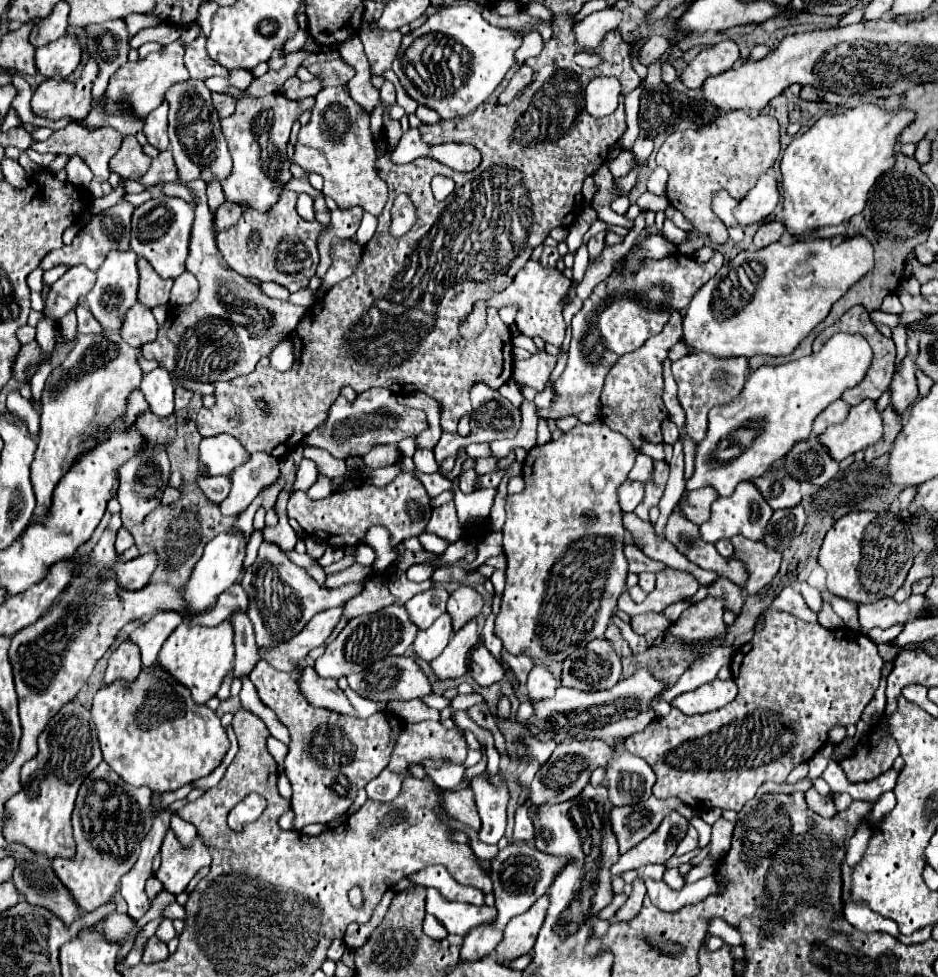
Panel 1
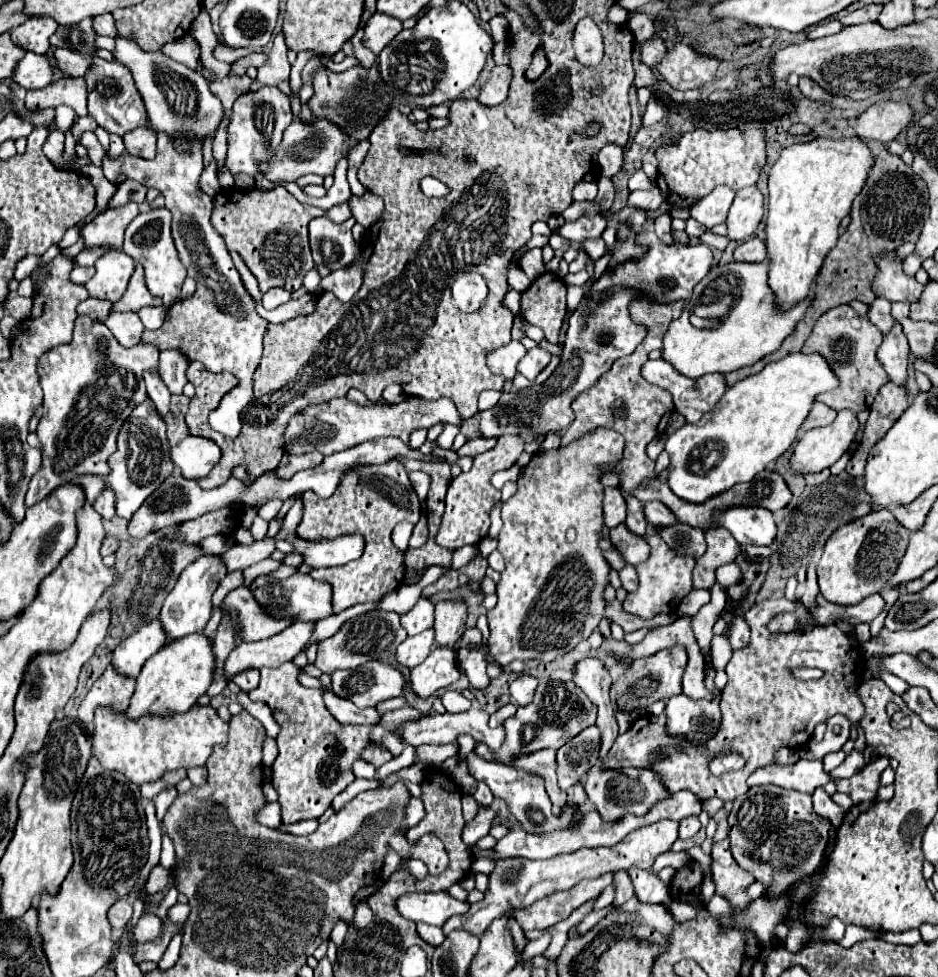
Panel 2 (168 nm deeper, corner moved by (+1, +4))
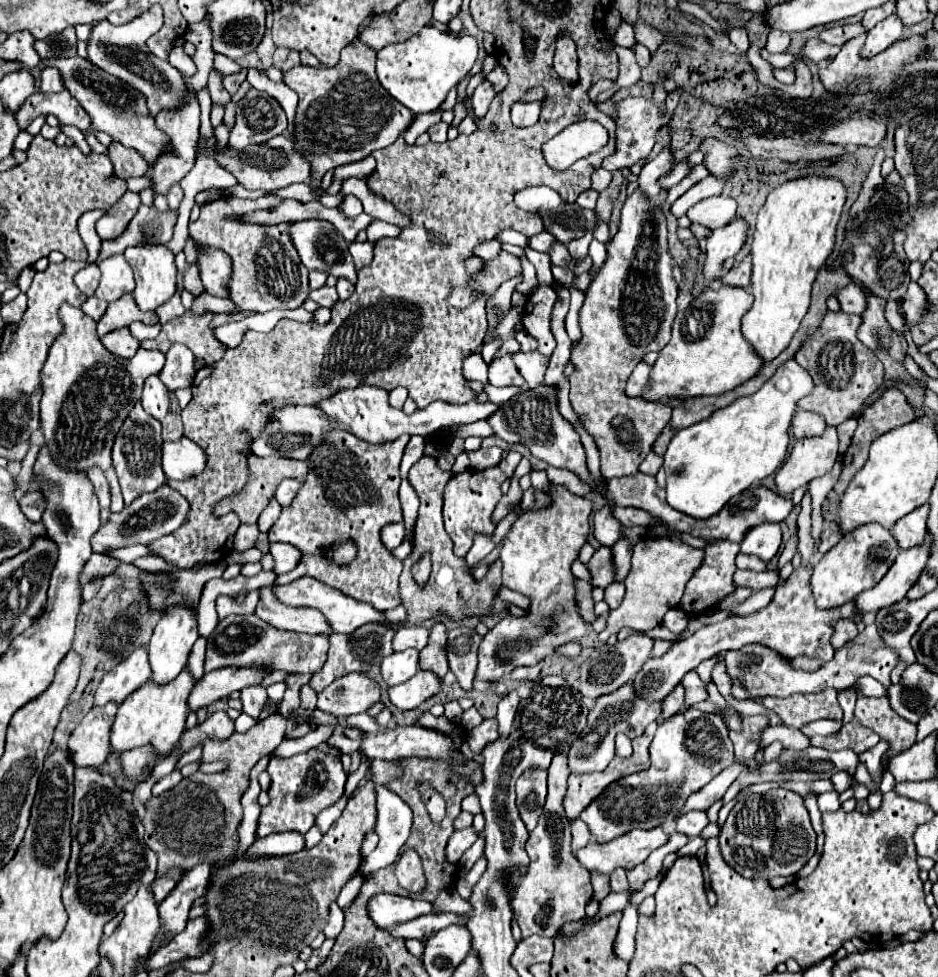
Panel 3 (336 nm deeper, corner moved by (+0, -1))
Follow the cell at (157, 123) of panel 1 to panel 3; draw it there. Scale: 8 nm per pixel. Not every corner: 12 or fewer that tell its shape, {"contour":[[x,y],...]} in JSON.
{"contour":[[121,142],[109,146],[119,178],[145,176],[147,160]]}

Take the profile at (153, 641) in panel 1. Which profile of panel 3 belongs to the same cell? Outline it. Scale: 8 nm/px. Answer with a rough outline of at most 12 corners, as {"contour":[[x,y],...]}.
{"contour":[[139,646],[95,692],[95,704],[123,702],[151,678],[147,646]]}

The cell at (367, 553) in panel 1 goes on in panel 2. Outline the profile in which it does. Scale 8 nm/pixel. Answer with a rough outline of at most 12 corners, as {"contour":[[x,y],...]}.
{"contour":[[364,537],[292,539],[308,567],[340,567],[364,553]]}

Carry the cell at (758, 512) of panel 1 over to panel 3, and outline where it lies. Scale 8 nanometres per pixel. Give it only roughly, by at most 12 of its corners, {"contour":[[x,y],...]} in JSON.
{"contour":[[779,524],[745,532],[741,552],[769,562],[781,546]]}

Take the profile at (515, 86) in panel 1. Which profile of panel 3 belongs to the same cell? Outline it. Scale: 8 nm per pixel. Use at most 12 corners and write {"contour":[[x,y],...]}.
{"contour":[[489,80],[475,88],[471,96],[475,114],[485,116],[495,98]]}

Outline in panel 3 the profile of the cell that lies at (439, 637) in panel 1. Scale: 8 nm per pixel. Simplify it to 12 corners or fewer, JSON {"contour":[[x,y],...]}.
{"contour":[[417,648],[395,652],[381,662],[389,686],[419,670]]}

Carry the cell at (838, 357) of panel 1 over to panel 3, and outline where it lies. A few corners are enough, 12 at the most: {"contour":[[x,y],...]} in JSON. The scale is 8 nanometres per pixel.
{"contour":[[795,360],[755,394],[673,436],[669,506],[693,518],[783,464],[797,400]]}

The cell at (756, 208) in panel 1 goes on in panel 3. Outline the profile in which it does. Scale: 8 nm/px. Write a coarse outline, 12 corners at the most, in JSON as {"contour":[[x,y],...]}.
{"contour":[[741,216],[707,238],[705,278],[741,250],[749,224]]}

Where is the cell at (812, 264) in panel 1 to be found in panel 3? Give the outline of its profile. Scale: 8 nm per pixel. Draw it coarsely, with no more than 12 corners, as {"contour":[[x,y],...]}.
{"contour":[[723,284],[693,306],[713,314],[699,340],[681,322],[643,398],[723,394],[763,362],[741,332],[753,294]]}

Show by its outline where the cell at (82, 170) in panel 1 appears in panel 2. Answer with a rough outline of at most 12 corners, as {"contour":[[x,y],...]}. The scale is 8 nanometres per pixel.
{"contour":[[92,117],[77,118],[71,132],[76,142],[84,131],[95,131],[98,124]]}

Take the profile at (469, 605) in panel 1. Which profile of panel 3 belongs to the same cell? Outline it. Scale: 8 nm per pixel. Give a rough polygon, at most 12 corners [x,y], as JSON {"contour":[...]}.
{"contour":[[435,622],[419,666],[443,678],[447,664],[447,626]]}

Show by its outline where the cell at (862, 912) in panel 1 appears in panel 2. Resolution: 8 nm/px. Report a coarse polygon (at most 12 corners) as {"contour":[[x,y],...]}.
{"contour":[[856,925],[846,927],[842,947],[876,937],[878,933]]}

